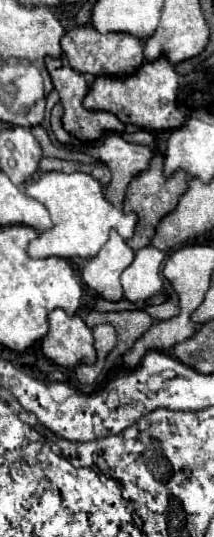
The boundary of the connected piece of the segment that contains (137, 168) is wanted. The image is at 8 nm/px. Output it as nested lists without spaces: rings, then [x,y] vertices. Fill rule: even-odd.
[[[117,134],[107,136],[99,146],[89,146],[89,154],[103,160],[109,166],[113,178],[105,190],[105,198],[117,208],[123,206],[129,182],[137,174],[143,174],[153,158],[151,148],[131,144]]]

